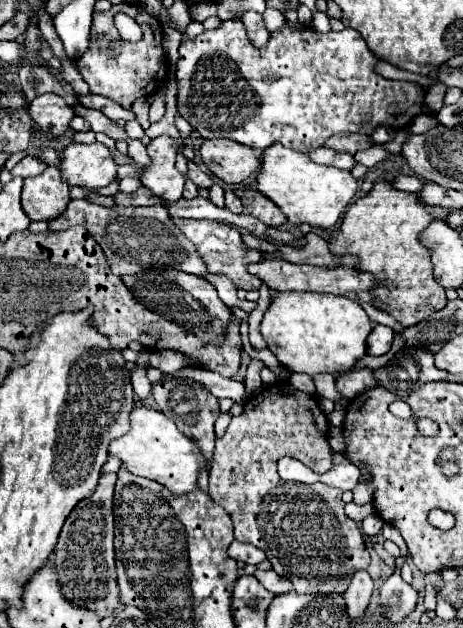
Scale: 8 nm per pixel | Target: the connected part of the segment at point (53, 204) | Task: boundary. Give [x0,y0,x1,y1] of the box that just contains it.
[22,167,70,221]

